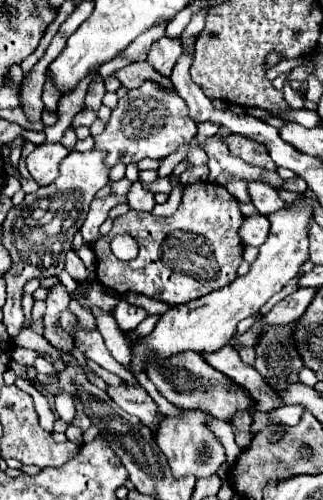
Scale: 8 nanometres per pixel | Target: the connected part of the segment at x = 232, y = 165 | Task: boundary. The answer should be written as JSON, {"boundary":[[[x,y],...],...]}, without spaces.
{"boundary":[[[220,137],[206,139],[202,149],[210,157],[208,167],[210,167],[210,181],[212,183],[226,185],[226,183],[236,181],[236,179],[246,181],[246,183],[250,183],[250,181],[262,181],[264,169],[254,167],[254,165],[250,165],[246,161],[240,161],[238,157],[230,155]]]}

